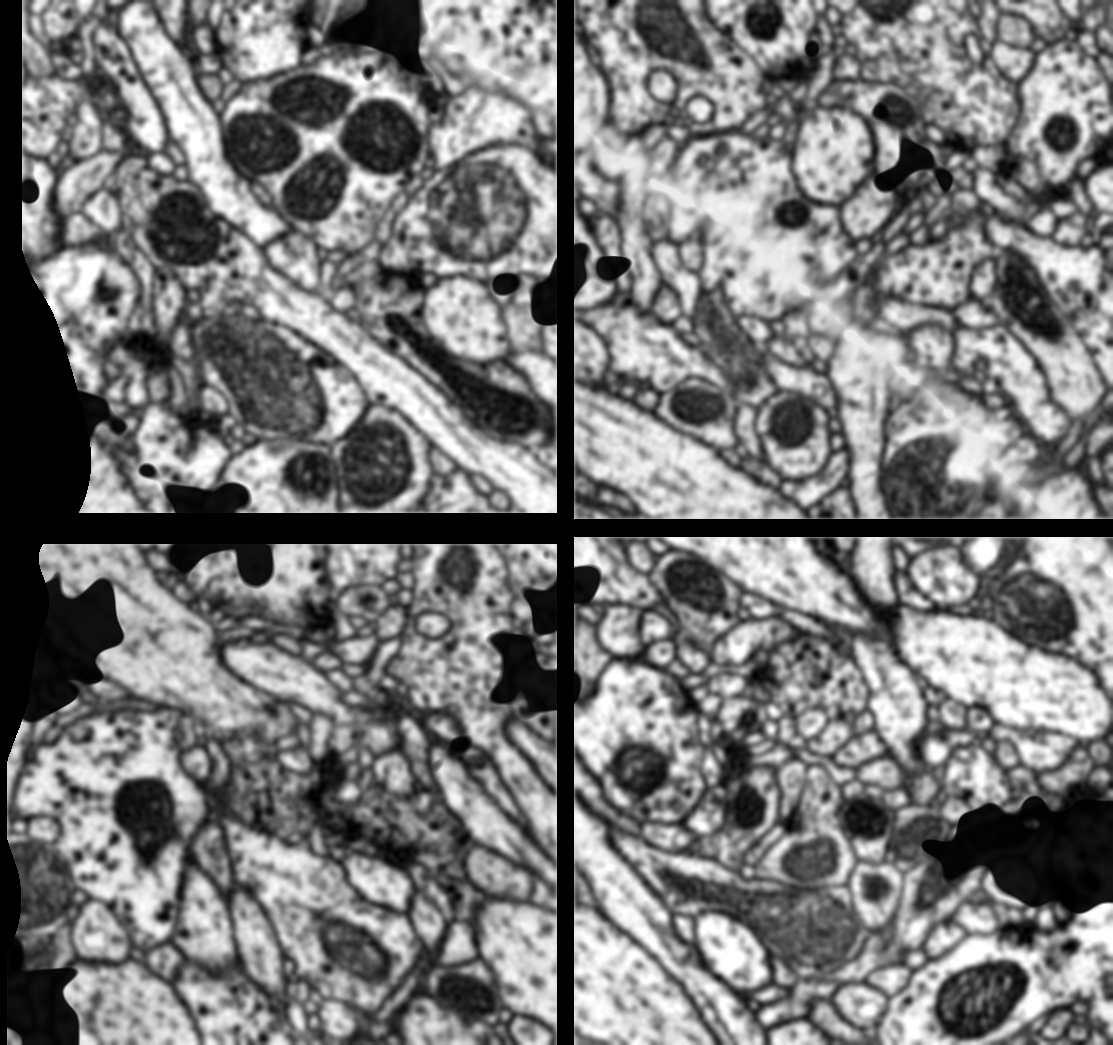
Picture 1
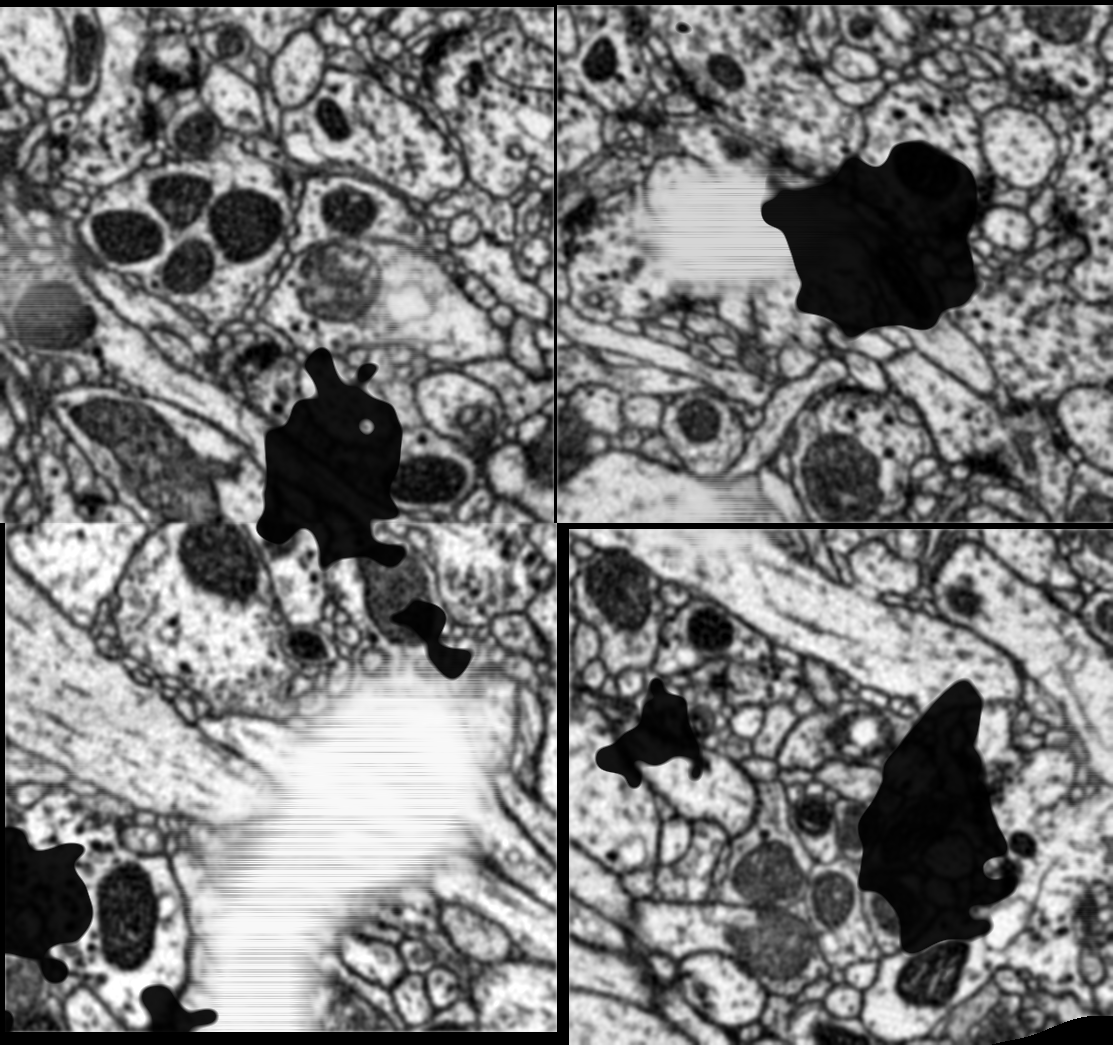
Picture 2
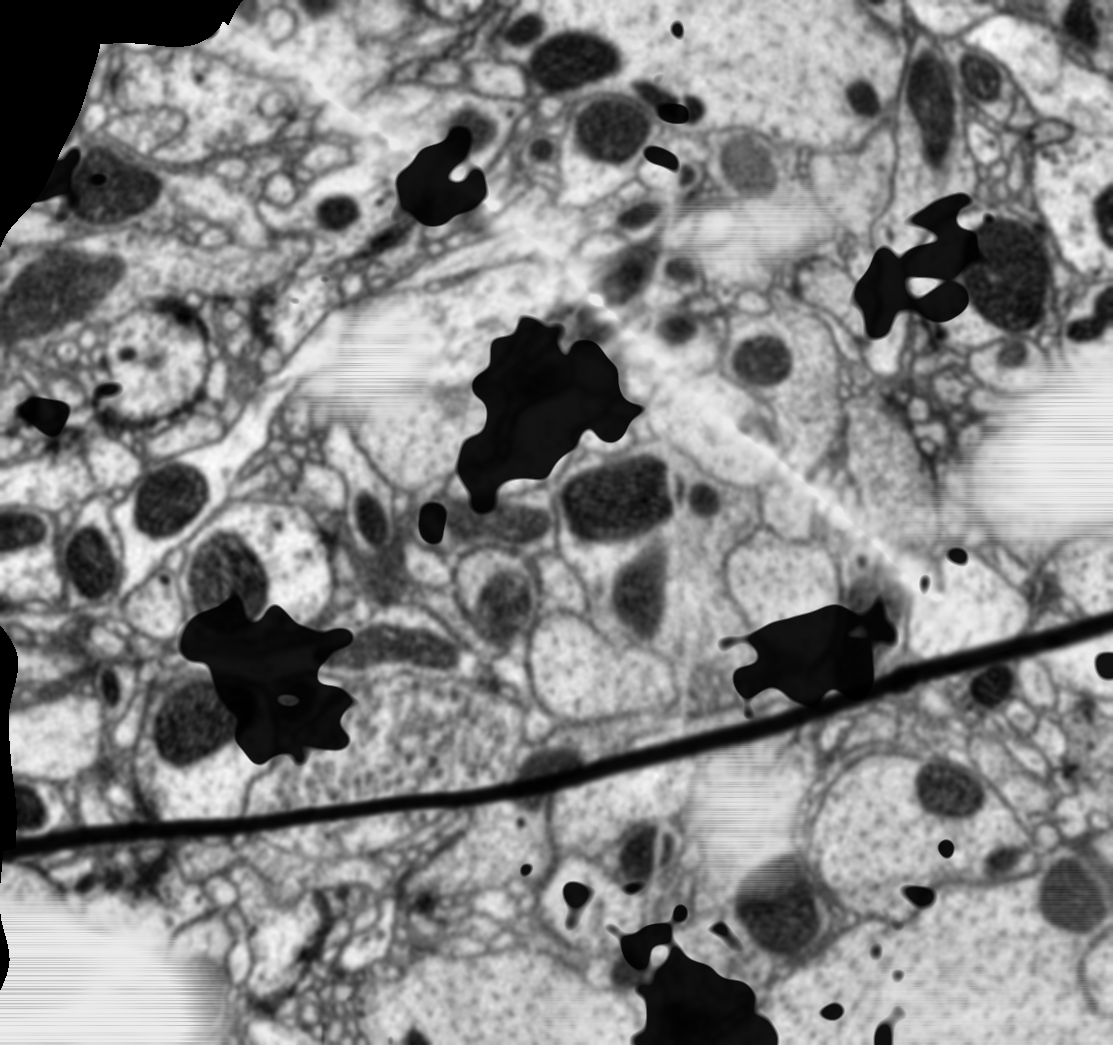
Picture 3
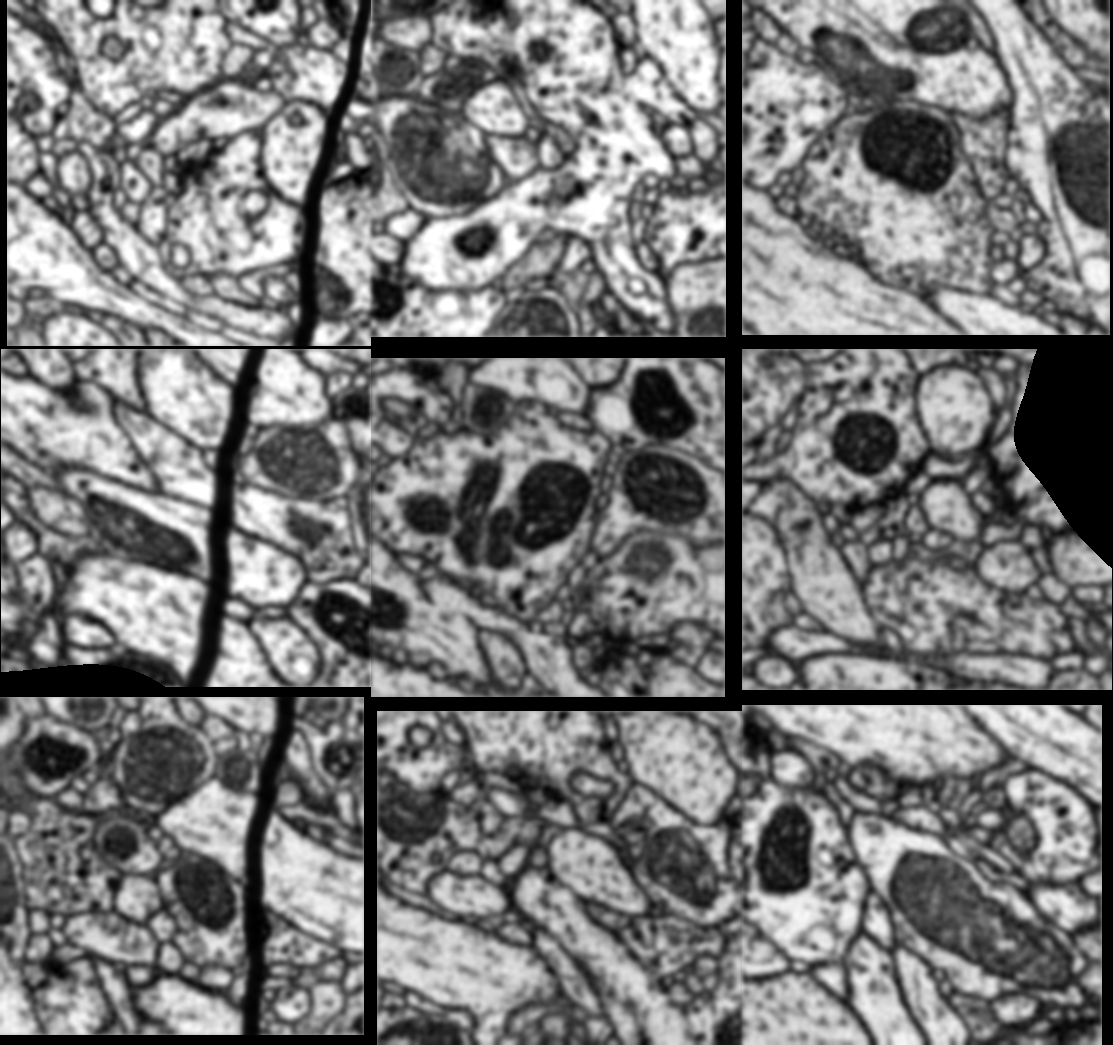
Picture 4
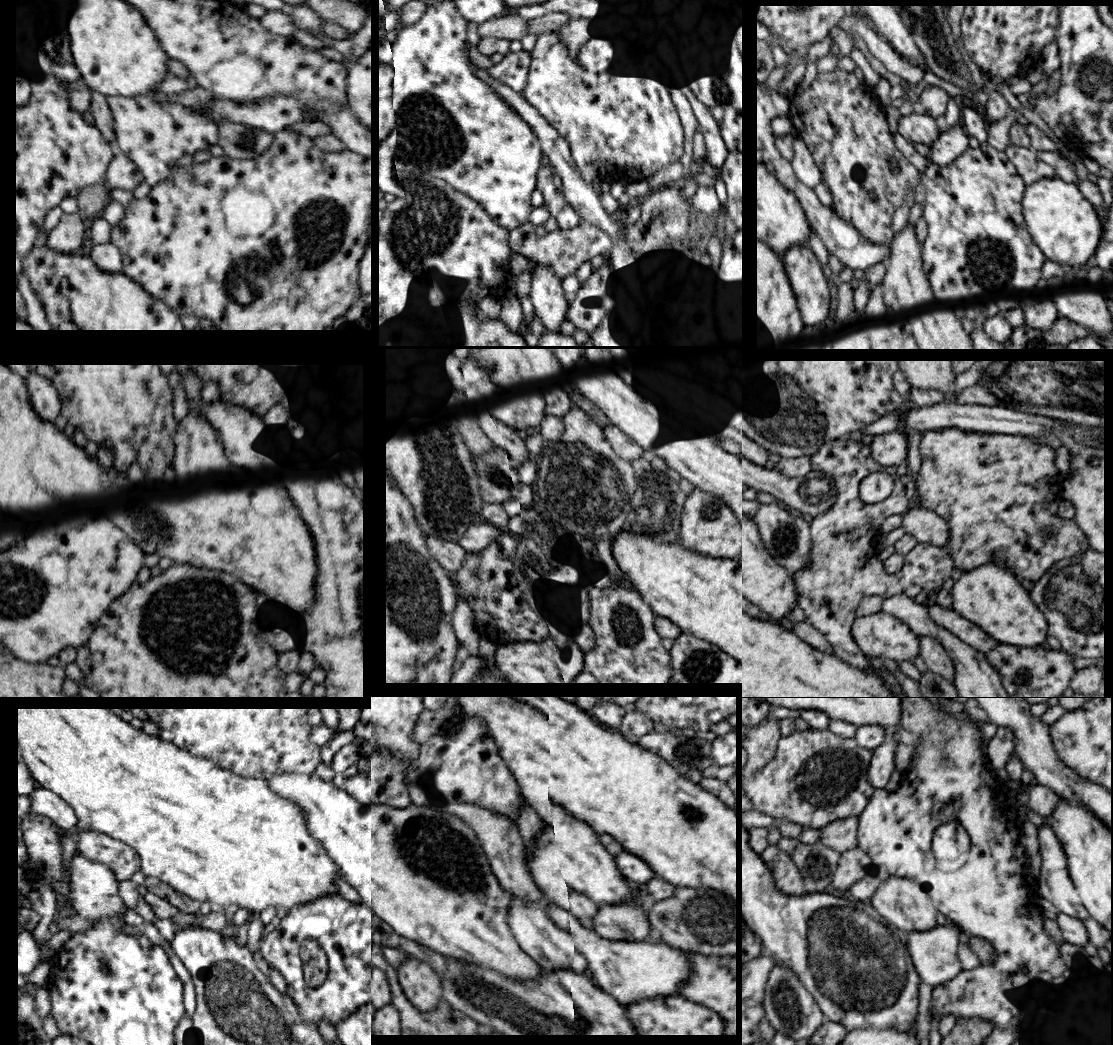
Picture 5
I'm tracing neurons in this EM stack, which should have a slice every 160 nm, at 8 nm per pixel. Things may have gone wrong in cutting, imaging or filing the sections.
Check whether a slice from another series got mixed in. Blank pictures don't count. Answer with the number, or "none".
3

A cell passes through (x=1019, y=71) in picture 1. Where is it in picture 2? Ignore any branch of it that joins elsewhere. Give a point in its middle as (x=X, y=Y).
(x=855, y=93)

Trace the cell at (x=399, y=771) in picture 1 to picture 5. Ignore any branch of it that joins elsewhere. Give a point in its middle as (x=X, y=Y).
(x=357, y=945)

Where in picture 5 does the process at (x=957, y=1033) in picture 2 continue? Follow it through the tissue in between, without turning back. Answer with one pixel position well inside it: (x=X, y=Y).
(x=965, y=1035)

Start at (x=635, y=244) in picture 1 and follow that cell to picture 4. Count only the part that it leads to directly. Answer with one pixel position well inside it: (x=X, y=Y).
(x=163, y=761)

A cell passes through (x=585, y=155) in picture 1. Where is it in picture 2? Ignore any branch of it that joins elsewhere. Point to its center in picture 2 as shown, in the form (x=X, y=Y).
(x=492, y=261)

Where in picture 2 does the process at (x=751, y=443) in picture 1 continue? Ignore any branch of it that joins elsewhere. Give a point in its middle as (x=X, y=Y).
(x=642, y=412)

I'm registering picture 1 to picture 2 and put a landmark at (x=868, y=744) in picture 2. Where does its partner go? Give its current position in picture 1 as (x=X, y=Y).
(x=932, y=752)

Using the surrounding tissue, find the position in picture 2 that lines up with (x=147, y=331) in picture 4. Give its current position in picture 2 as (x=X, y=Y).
(x=523, y=376)

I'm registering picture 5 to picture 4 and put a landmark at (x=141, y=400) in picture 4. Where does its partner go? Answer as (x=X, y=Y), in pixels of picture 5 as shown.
(x=509, y=855)

